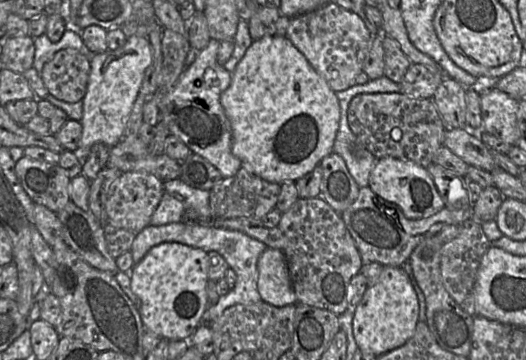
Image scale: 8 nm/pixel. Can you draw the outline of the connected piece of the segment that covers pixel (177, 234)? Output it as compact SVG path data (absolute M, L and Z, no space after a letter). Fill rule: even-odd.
M178 222L160 226L148 225L141 232L136 234L130 250L135 265L143 259L152 247L163 242L179 242L191 247L200 248L205 252L216 251L225 258L229 267L232 268L237 275L235 287L228 294L220 296L214 306L207 308L201 324L211 324L222 315L225 309L233 305L254 304L262 301L257 288L257 263L260 255L267 248L267 245L263 242L248 236L244 232L215 227L212 223Z

